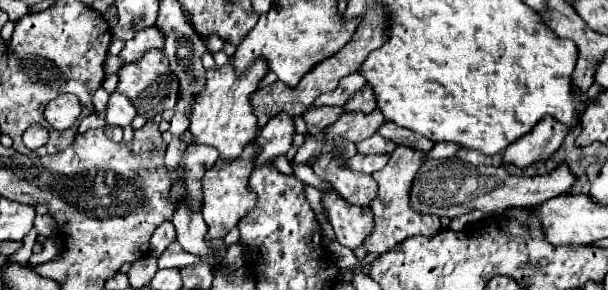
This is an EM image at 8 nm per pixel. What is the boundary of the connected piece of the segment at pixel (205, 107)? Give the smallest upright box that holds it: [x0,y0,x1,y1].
[189,60,269,160]

